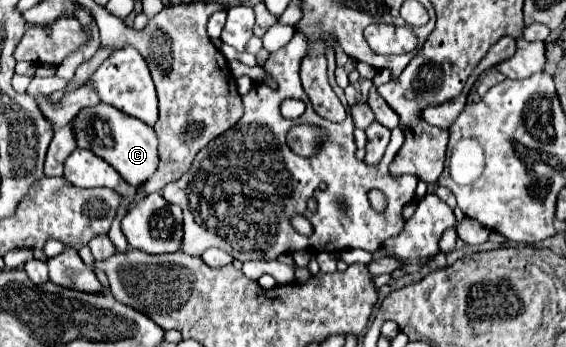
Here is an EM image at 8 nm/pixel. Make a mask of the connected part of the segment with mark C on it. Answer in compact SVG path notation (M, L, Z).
M96 105L94 109L84 109L72 121L78 147L90 149L98 157L106 159L130 185L144 185L158 167L158 139L152 127L138 121L136 117L126 117L110 105Z

